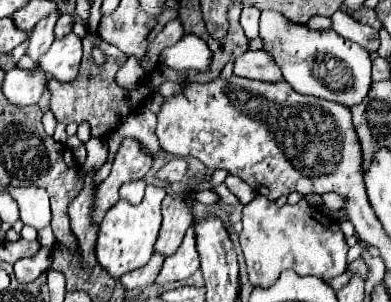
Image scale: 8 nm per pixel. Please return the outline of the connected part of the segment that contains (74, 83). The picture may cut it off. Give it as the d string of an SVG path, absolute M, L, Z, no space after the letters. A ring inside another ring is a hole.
M89 32L82 40L82 47L83 58L76 79L72 79L68 83L48 81L48 89L52 93L50 111L54 113L57 122L65 125L86 121L90 125L92 135L94 137L102 137L102 135L118 129L128 119L128 115L134 111L134 97L132 97L132 93L122 89L122 87L118 87L116 81L114 81L117 71L126 63L128 57L116 47L104 43L98 35L92 35ZM94 46L100 47L106 53L104 67L98 67L92 61L91 51Z

